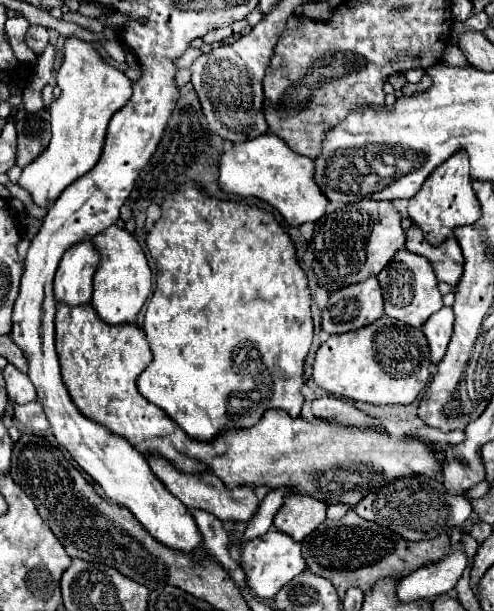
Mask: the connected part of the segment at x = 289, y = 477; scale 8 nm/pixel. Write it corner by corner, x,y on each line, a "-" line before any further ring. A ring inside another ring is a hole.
59,302
57,316
55,316
55,342
57,342
63,382
73,402
87,418
97,420
99,424
107,426
111,432
123,436
139,452
145,452
145,456
153,456
153,454
165,456
175,468
189,472
189,474
209,470
215,476
219,476
227,488
235,488
243,484
255,484
255,486
267,484
271,488
291,486
293,492
309,494
327,504
345,502
353,506
369,492
369,488
371,490
379,488
381,484
387,484
387,480
395,480
395,478
411,476
411,474
423,474
429,478
435,478
441,474
441,460
421,440
397,438
397,436
389,436
379,430
373,430
373,428
339,426
327,420
317,420
317,422
307,422
305,418
293,420
283,410
267,410
253,428
239,430
239,432
225,432
213,442
191,440
189,436
184,436
184,431
161,408
145,400
137,390
137,384
135,384
137,374
141,374
151,362
151,350
149,350
145,332
139,326
135,324
111,326
111,324
105,324
97,316
97,312
93,312
91,304
69,306
65,302

